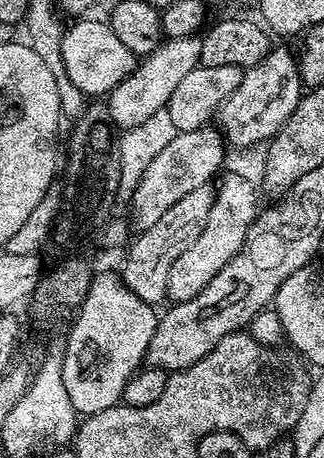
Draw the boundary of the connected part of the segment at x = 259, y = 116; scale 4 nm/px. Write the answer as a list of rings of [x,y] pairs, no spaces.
[[[276,45],[261,60],[261,64],[253,64],[243,71],[241,84],[233,91],[233,96],[225,100],[217,115],[217,126],[226,145],[255,146],[258,142],[270,143],[275,133],[283,127],[285,120],[297,108],[299,99],[303,97],[305,87],[299,79],[299,64],[294,53],[285,47]]]

